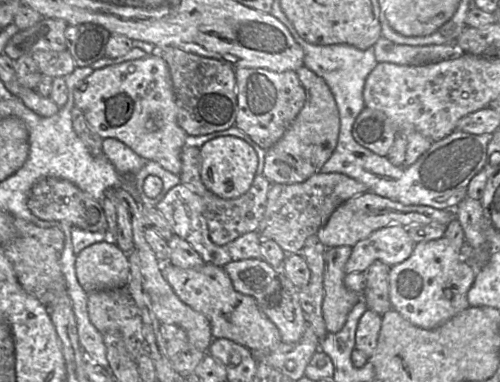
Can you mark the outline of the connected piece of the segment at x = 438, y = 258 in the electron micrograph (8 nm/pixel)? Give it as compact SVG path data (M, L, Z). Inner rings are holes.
M446 237L417 243L405 261L390 268L389 296L392 309L417 327L434 329L470 307L467 293L476 273L477 269L465 261L462 252L456 250ZM446 289L451 290L452 298L444 296Z

